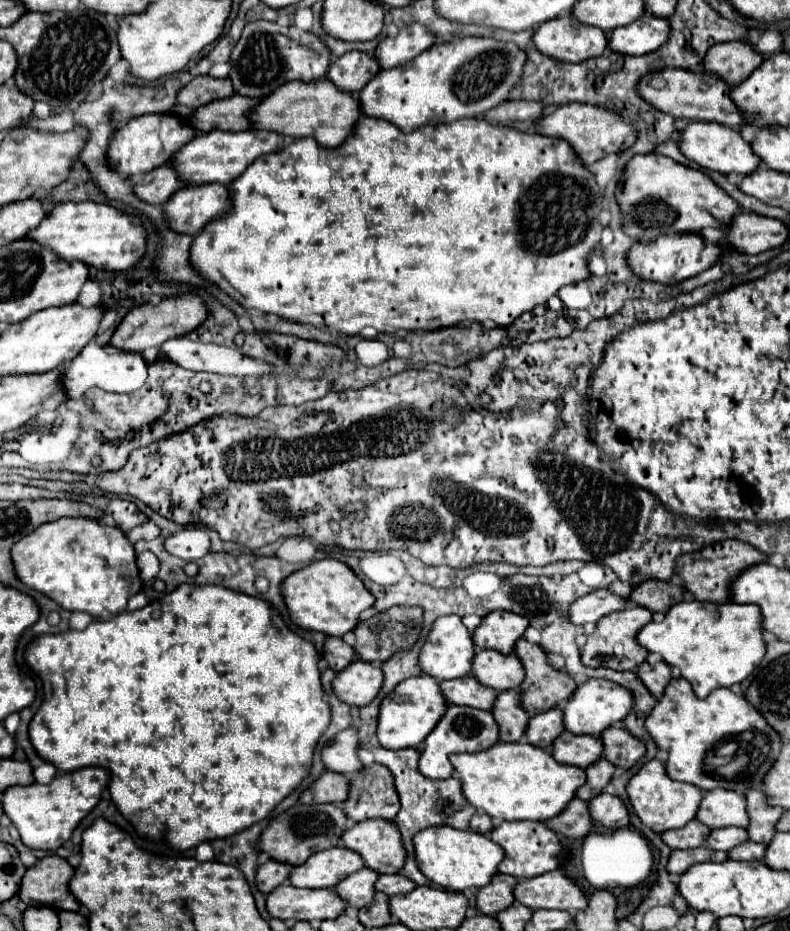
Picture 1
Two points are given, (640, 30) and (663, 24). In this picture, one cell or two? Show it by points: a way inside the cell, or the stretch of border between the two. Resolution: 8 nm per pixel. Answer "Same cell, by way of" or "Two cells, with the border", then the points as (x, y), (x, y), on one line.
Same cell, by way of (646, 38), (658, 38)

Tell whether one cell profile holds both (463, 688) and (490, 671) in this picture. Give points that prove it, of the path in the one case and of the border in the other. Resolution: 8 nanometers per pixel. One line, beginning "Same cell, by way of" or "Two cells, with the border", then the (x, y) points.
Two cells, with the border (470, 676), (474, 678), (476, 682), (481, 683), (482, 686), (490, 687), (490, 690), (495, 690), (496, 692), (498, 692)

